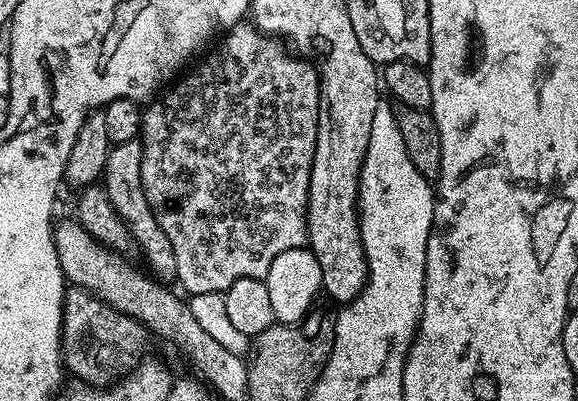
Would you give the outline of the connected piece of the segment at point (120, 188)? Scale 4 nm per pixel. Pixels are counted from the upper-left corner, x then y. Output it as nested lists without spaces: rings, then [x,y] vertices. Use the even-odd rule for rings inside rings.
[[[136,139],[129,143],[112,145],[107,152],[107,165],[103,168],[102,188],[107,190],[107,199],[116,216],[123,222],[126,232],[143,248],[147,261],[151,264],[150,272],[160,282],[171,283],[176,280],[177,259],[173,255],[173,247],[169,247],[169,239],[165,231],[157,223],[149,203],[145,199],[145,191],[141,183],[141,159],[143,158],[143,142]]]

